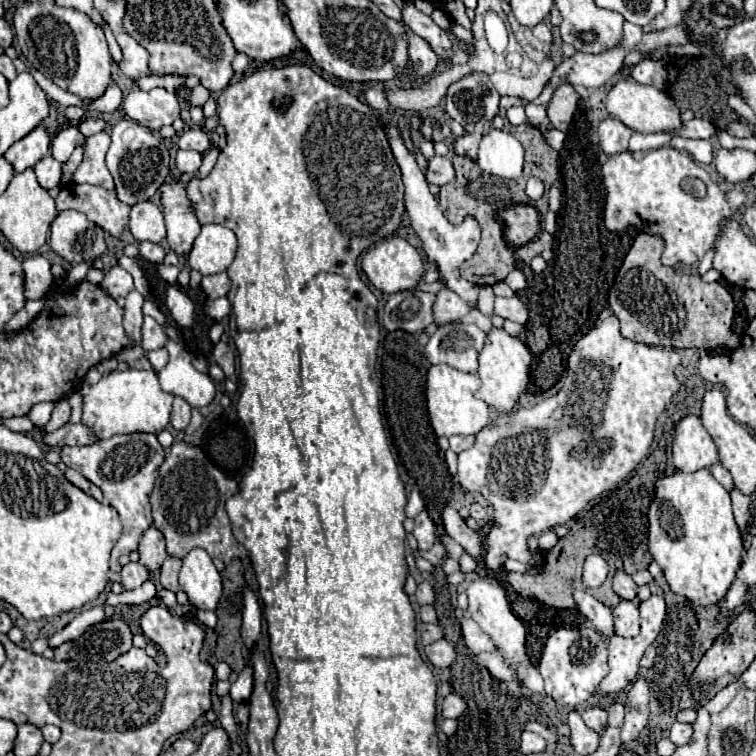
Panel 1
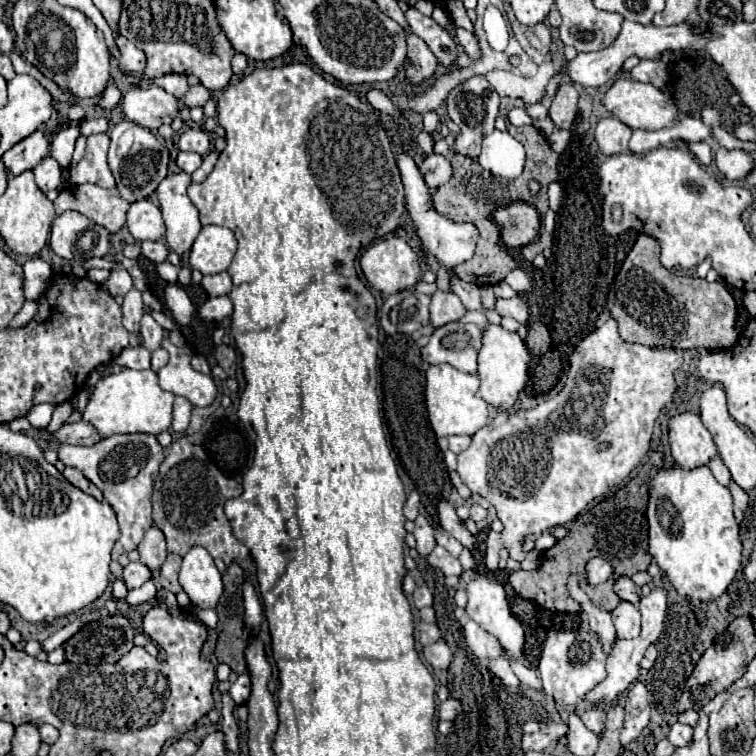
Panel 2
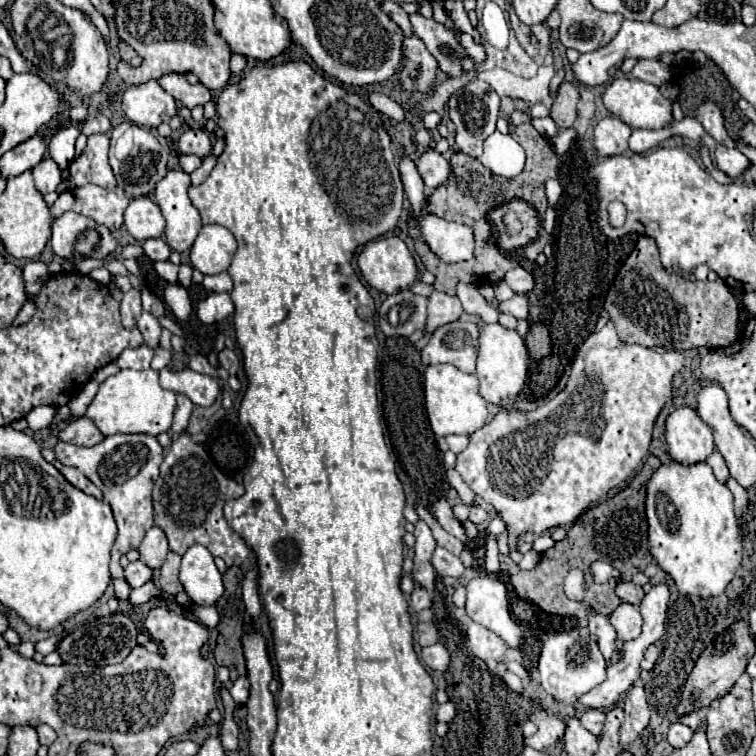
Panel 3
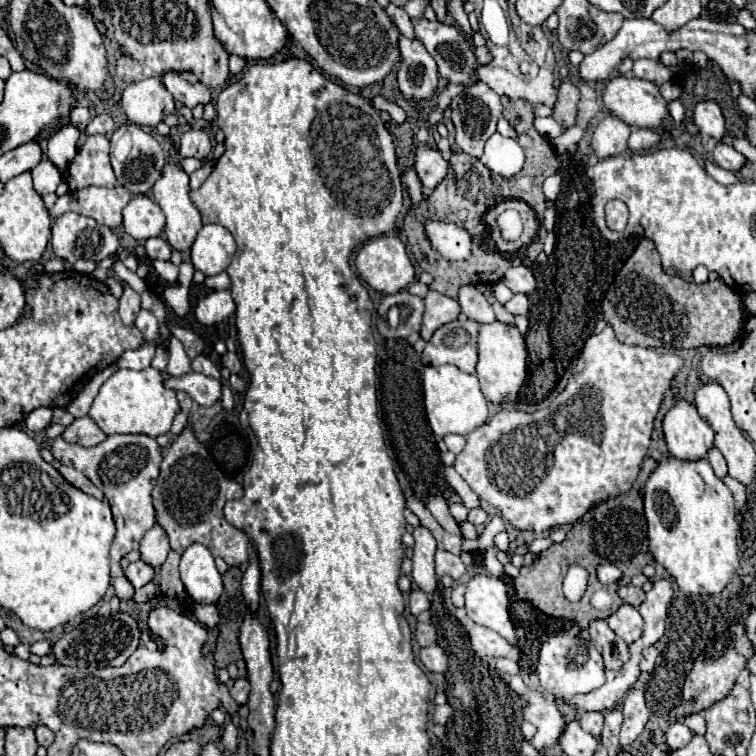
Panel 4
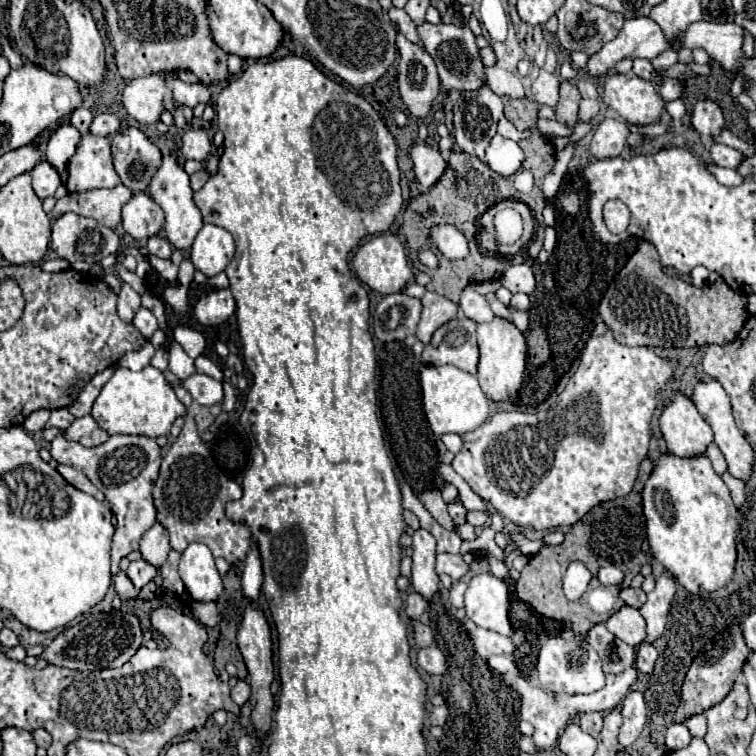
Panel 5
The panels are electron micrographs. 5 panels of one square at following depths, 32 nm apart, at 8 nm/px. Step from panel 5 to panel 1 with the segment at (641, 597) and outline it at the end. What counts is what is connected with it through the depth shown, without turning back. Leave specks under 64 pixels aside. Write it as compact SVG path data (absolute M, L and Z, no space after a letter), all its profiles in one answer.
M616 572L616 576L614 576L614 592L622 600L634 600L636 594L638 594L638 586L634 584L634 580L626 572Z

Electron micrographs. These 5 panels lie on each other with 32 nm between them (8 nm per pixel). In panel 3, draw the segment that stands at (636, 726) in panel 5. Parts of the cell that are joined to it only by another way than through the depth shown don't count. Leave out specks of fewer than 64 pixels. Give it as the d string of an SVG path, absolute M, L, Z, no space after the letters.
M632 686L626 692L624 714L626 714L626 718L620 728L620 744L622 746L634 742L650 720L650 708L646 704L646 694L644 694L642 686Z

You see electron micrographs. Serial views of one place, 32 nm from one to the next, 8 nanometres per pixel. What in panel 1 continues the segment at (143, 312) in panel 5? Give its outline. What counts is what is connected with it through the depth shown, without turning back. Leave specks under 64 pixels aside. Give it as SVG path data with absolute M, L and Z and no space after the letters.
M144 316L144 324L142 324L142 348L144 350L156 350L156 348L162 348L166 340L168 340L168 336L164 334L162 326L154 318Z

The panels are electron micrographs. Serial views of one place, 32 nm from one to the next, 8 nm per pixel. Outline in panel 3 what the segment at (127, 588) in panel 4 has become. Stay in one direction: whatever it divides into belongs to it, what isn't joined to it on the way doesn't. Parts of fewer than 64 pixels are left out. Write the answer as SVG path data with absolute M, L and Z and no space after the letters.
M116 578L112 584L114 584L114 590L116 590L116 598L118 600L126 600L130 596L132 588L130 588L130 584L124 578Z

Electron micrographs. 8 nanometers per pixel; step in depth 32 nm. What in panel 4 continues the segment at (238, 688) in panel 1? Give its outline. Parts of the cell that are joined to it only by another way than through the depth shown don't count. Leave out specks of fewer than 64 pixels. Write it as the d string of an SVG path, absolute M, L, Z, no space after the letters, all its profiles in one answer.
M244 678L236 680L236 684L230 688L230 696L236 700L236 704L246 704L248 702L248 694L250 694L250 684Z

